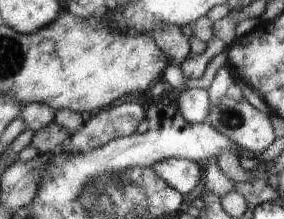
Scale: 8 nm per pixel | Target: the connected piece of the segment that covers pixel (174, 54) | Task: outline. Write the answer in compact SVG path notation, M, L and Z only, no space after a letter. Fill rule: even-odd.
M159 25L151 31L157 47L165 51L171 65L179 65L191 56L188 38L179 25Z

